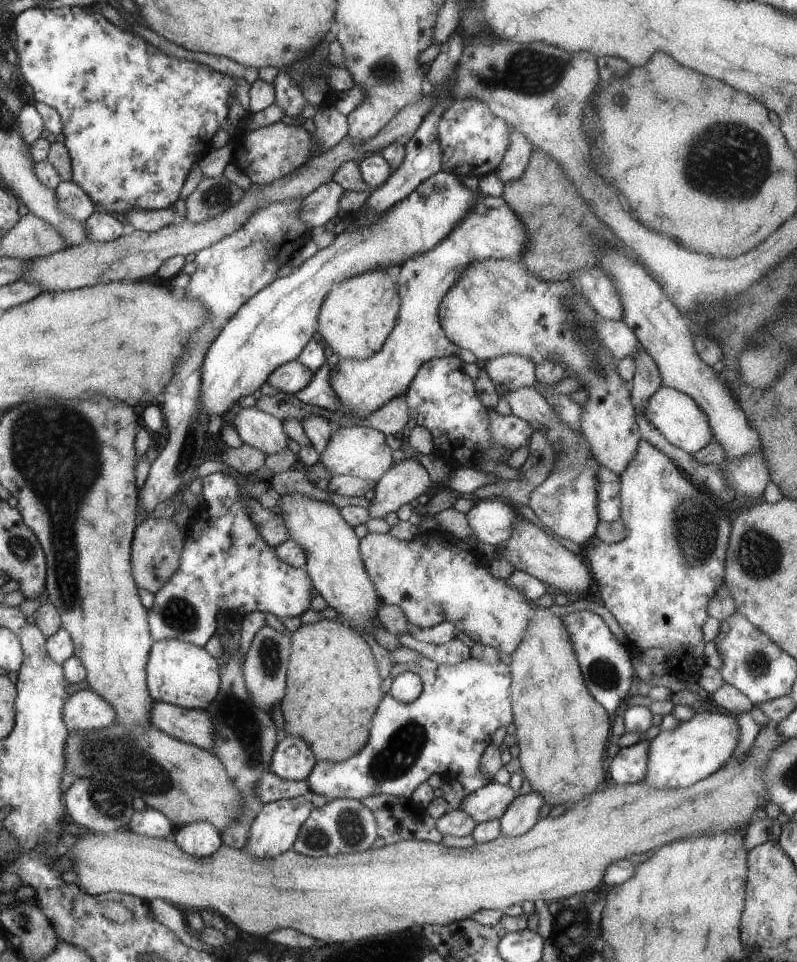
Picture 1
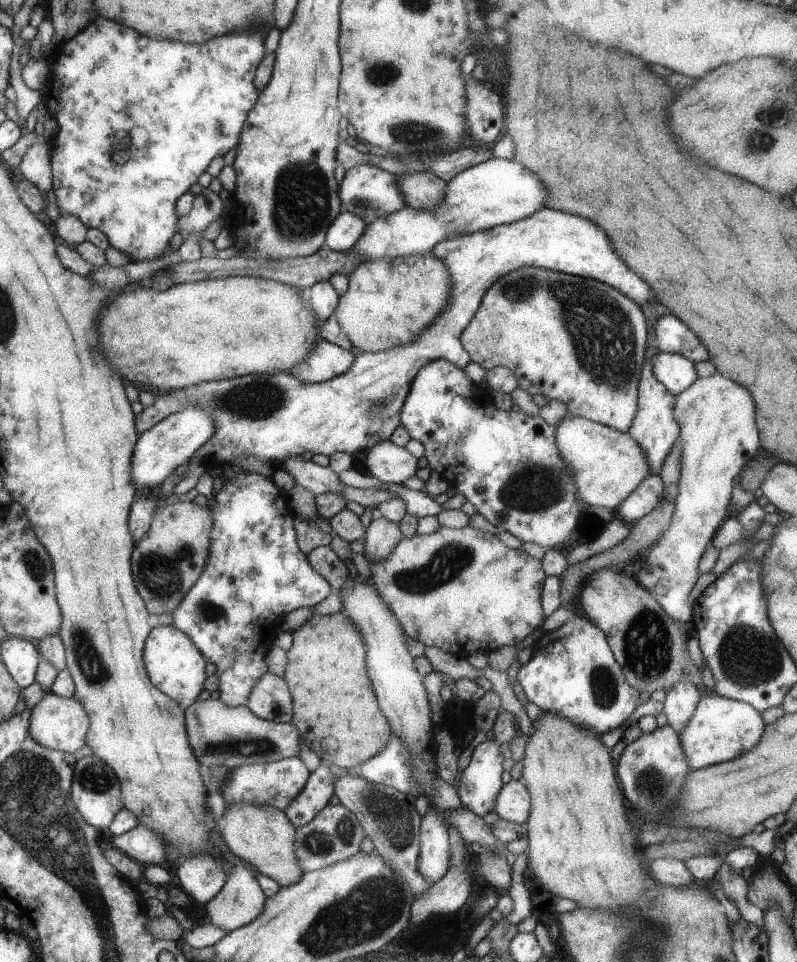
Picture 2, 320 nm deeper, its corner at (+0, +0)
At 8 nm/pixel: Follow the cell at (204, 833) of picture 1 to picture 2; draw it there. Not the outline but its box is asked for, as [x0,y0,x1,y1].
[176,853,227,904]

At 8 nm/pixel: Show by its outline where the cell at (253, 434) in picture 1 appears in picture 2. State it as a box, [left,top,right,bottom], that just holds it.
[276,457,345,496]

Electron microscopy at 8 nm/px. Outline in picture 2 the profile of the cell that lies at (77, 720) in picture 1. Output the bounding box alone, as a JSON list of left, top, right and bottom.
[29,692,91,757]

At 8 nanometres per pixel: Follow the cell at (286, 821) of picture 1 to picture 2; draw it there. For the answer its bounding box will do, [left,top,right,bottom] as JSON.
[207,865,267,932]

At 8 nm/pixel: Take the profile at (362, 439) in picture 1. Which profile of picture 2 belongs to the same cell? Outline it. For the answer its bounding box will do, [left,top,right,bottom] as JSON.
[366,441,418,484]

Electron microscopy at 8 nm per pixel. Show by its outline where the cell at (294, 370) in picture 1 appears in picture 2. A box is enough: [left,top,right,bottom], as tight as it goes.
[290,340,356,383]

